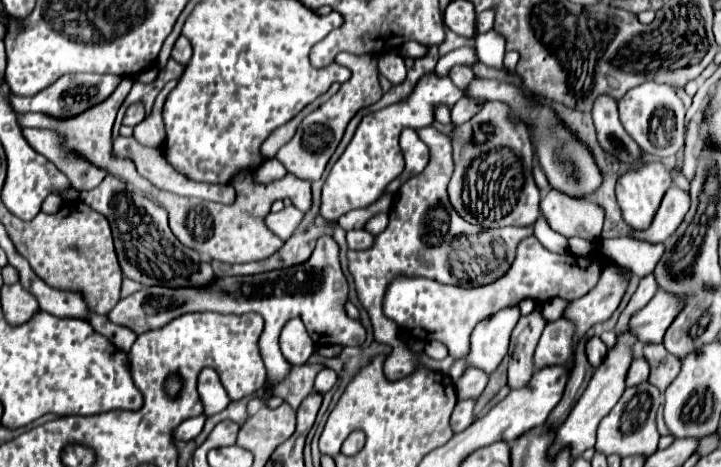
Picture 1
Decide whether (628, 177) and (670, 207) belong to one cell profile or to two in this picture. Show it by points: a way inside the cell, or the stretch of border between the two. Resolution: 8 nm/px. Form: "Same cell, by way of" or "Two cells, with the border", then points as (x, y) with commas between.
Two cells, with the border (632, 229), (644, 230), (651, 225), (665, 192), (673, 184)

